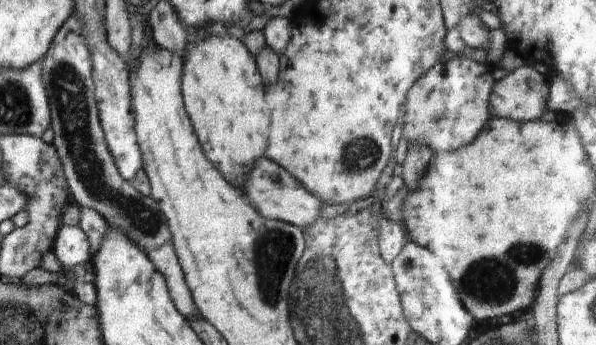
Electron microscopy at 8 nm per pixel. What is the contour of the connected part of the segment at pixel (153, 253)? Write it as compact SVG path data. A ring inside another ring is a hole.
M78 17L66 19L42 61L42 79L51 112L51 128L54 130L54 148L57 150L69 191L81 207L94 209L106 219L109 227L120 229L150 261L164 279L172 303L187 320L202 319L194 305L192 293L186 285L184 271L174 251L172 233L158 202L143 197L132 183L125 181L118 172L112 153L108 149L104 129L98 117L96 85L92 77L92 57L86 47L82 21Z

